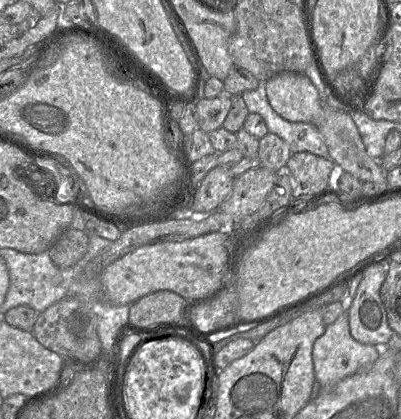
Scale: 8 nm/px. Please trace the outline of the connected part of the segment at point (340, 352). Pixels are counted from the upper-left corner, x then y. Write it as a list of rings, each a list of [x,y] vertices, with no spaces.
[[[344,311],[313,345],[315,378],[319,387],[331,385],[372,365],[379,357],[379,348],[356,341],[350,333],[348,312]]]

